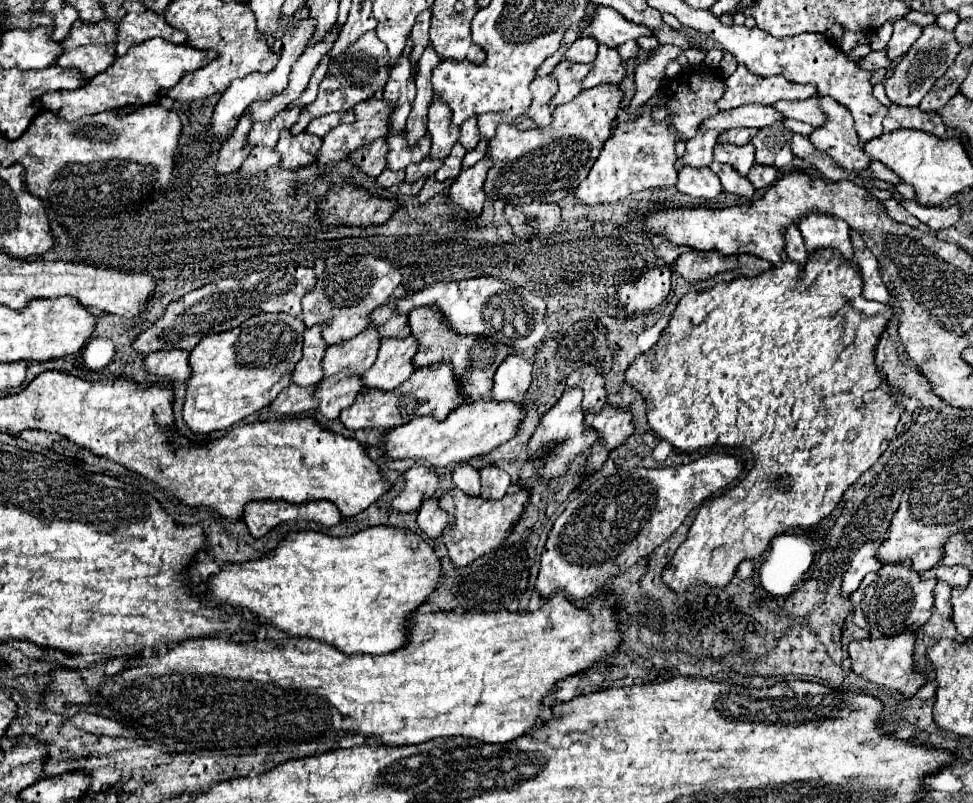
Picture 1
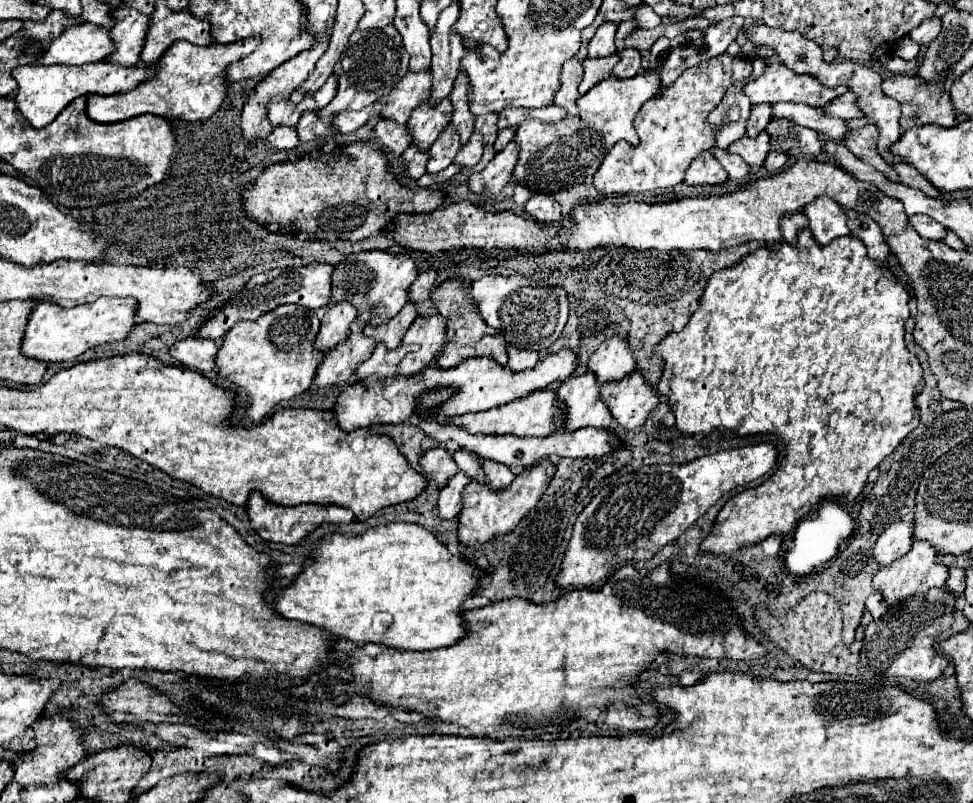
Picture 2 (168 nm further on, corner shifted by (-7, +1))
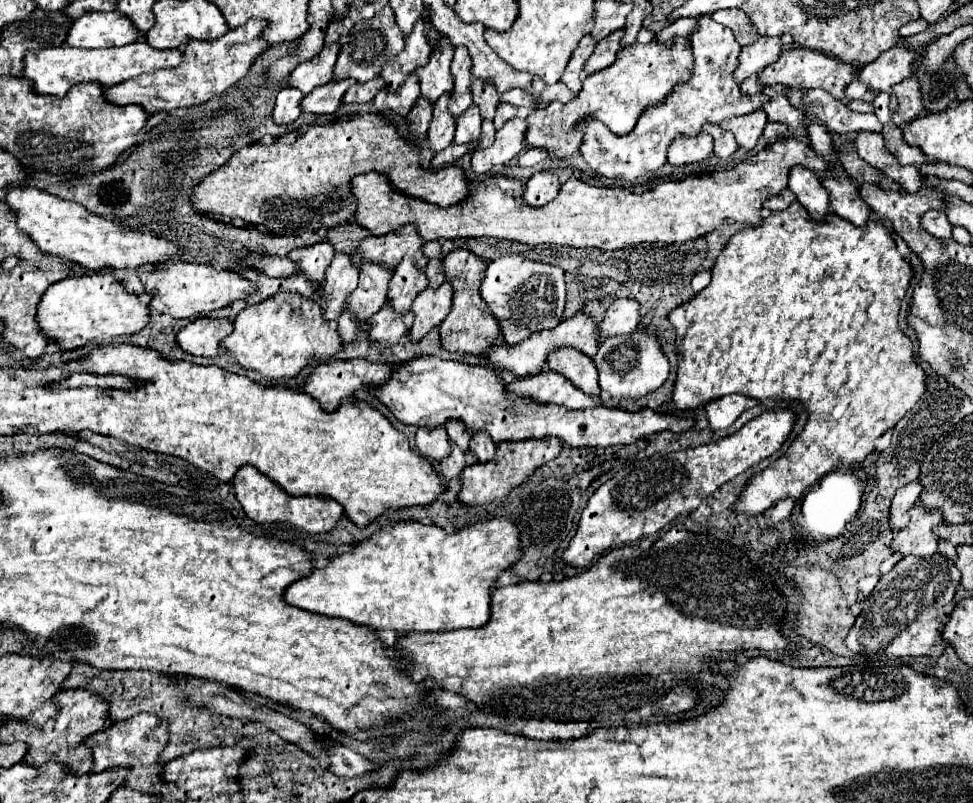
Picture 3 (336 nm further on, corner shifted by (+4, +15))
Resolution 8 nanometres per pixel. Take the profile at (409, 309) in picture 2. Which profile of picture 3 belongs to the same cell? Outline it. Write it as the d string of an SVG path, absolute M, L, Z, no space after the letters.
M405 257L405 261L397 265L393 279L389 283L389 303L397 313L405 313L413 303L413 297L417 297L417 293L421 293L427 285L429 283L425 271L417 269L417 265L413 265L409 257Z

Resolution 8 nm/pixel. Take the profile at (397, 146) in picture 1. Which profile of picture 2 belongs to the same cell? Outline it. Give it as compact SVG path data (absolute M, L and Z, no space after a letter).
M448 97L436 107L424 101L416 107L416 111L412 111L412 117L408 119L406 127L412 137L412 145L418 151L428 151L432 147L432 143L438 139L444 127L448 127L450 111L452 111L452 105Z

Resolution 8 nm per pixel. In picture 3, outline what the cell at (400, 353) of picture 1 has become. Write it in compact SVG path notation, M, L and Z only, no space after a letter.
M445 281L437 289L427 287L423 293L419 293L419 297L411 305L415 313L415 323L413 329L409 331L409 337L413 341L419 341L427 331L439 327L441 321L451 311L451 299L453 299L453 287L449 281Z

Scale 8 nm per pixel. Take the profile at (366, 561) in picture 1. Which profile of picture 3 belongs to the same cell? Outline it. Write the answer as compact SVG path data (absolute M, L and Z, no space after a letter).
M493 517L463 527L457 533L435 525L421 525L417 521L395 523L379 529L367 541L353 547L351 553L333 557L325 569L313 571L309 577L295 581L285 591L289 605L301 607L327 617L341 617L371 629L393 631L455 631L467 627L483 627L489 621L491 589L497 577L521 559L521 531L507 517Z

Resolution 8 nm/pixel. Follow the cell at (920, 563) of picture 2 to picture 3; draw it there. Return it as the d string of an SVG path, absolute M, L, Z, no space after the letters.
M917 503L911 509L911 521L905 529L901 529L893 539L893 551L901 551L903 555L929 557L937 551L937 537L933 535L933 527L941 523L939 509L925 509Z

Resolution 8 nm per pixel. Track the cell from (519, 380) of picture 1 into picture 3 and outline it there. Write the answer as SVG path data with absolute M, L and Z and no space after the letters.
M501 321L499 323L501 325L501 333L503 333L503 339L505 339L505 343L507 345L519 345L525 337L529 337L529 329L525 329L525 327L519 327L519 325L515 325L513 321Z

